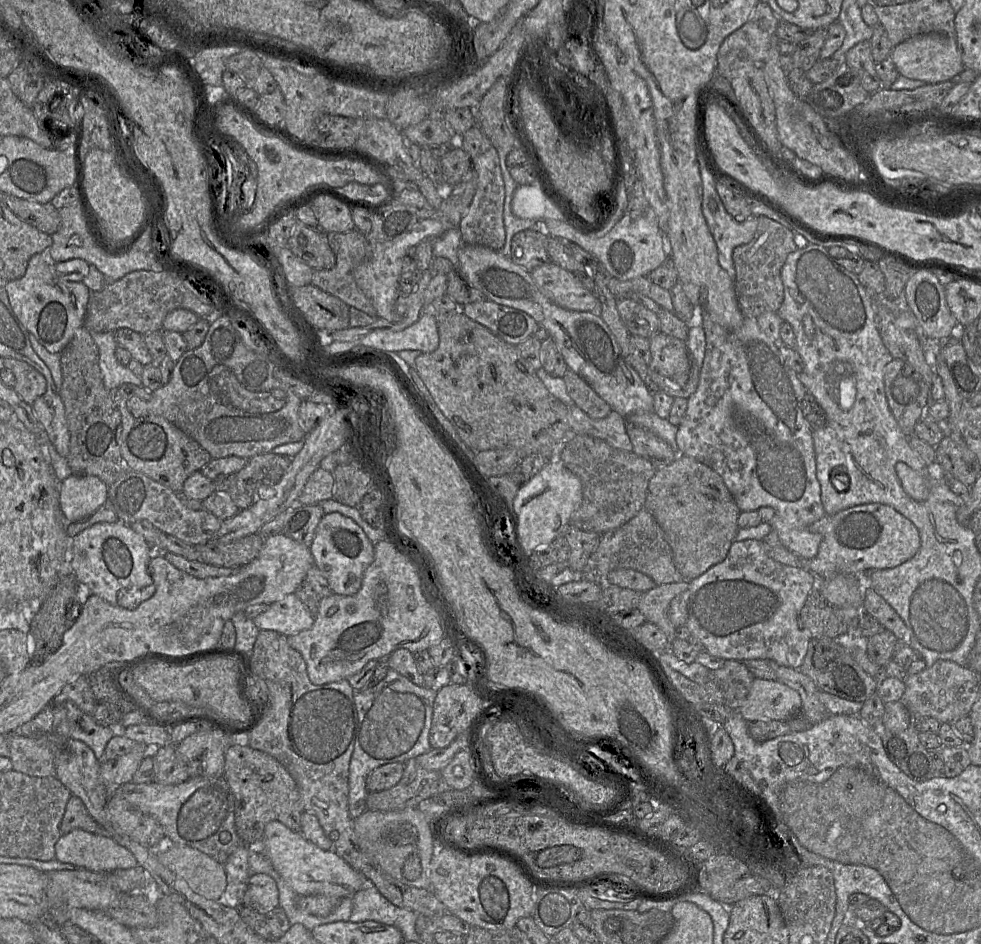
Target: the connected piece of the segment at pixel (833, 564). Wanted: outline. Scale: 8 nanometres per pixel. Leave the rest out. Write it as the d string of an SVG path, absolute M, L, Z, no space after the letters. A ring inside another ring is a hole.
M881 503L856 505L834 515L825 515L810 526L812 532L821 534L817 555L804 560L785 548L772 529L763 539L768 553L775 561L797 568L806 568L818 579L837 574L870 573L869 570L898 566L911 559L919 550L921 540L916 526L892 506Z

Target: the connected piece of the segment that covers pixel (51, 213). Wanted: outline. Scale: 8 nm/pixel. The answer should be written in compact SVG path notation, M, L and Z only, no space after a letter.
M5 195L4 202L20 219L44 233L53 235L60 227L59 210L52 203L39 203L12 195Z

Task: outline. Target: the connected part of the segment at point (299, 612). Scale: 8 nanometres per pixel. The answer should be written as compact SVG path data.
M294 594L269 605L269 608L253 619L259 630L273 630L285 636L298 634L311 628L314 617Z

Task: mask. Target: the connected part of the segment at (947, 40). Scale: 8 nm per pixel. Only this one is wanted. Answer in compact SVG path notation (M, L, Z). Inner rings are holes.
M919 34L908 38L892 48L890 57L902 76L922 80L927 84L936 84L951 80L964 68L956 38L945 34Z

